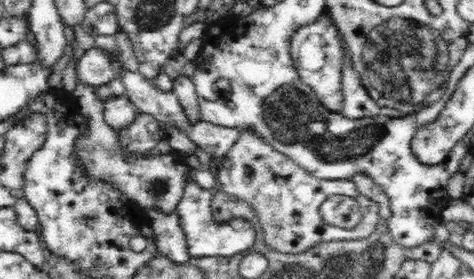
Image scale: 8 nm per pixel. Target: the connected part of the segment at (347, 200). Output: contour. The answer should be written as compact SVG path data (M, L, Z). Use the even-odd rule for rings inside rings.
M344 194L329 195L320 204L319 212L324 223L341 229L357 228L362 219L359 202Z

